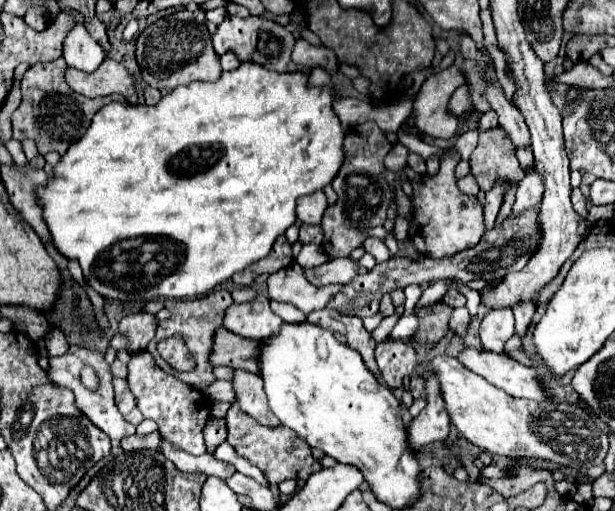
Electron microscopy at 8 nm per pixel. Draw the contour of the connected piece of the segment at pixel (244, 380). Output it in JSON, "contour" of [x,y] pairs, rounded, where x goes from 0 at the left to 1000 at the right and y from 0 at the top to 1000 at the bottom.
{"contour":[[[379,724],[379,763],[385,791],[395,806],[411,814],[418,826],[431,834],[454,834],[454,822],[434,795],[434,779],[428,767],[428,744],[418,732],[398,728],[398,724]]]}

